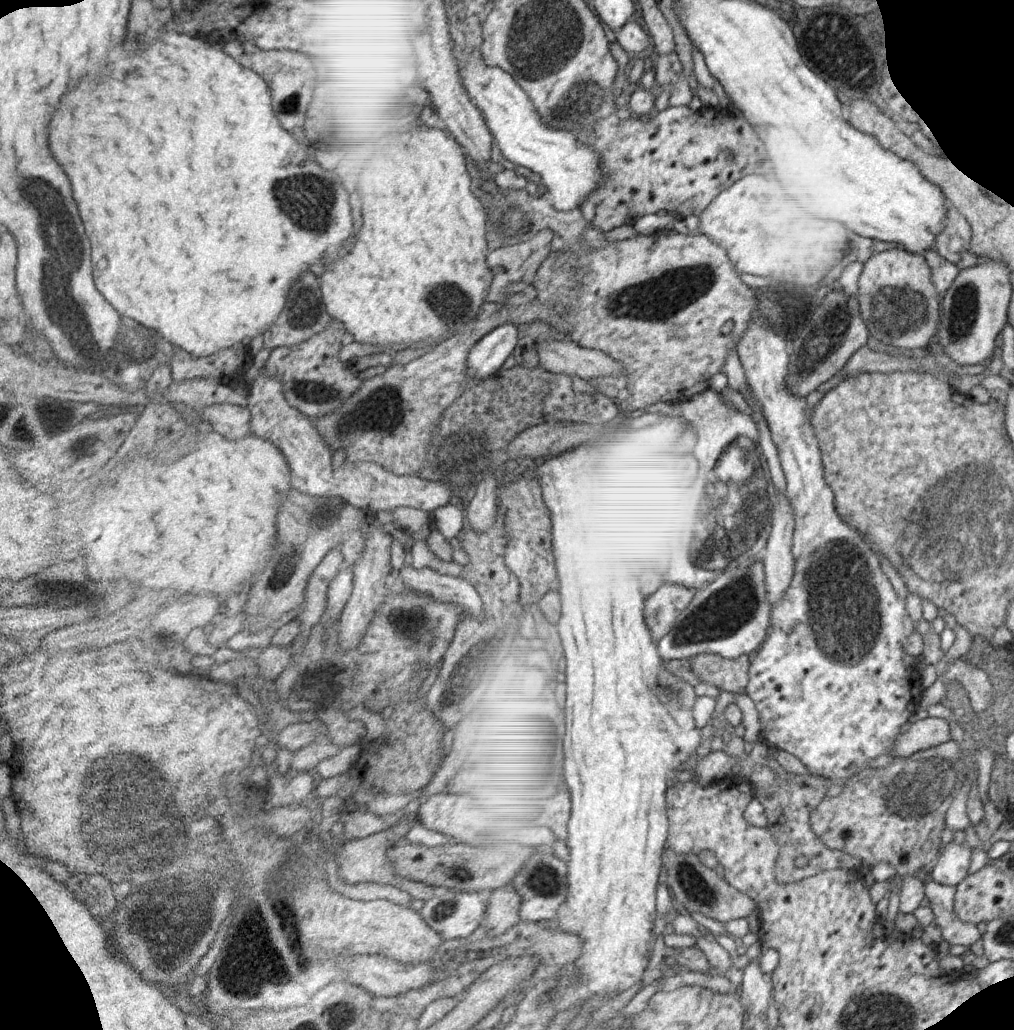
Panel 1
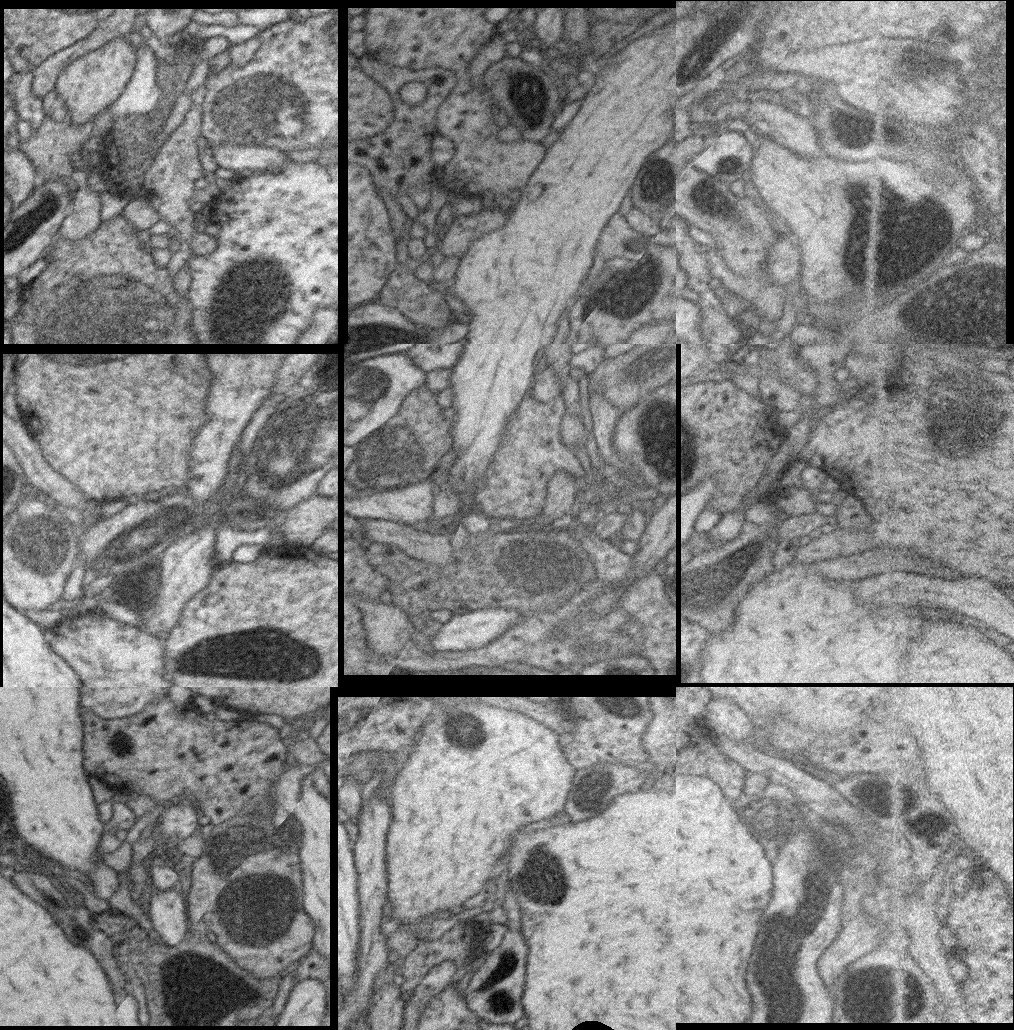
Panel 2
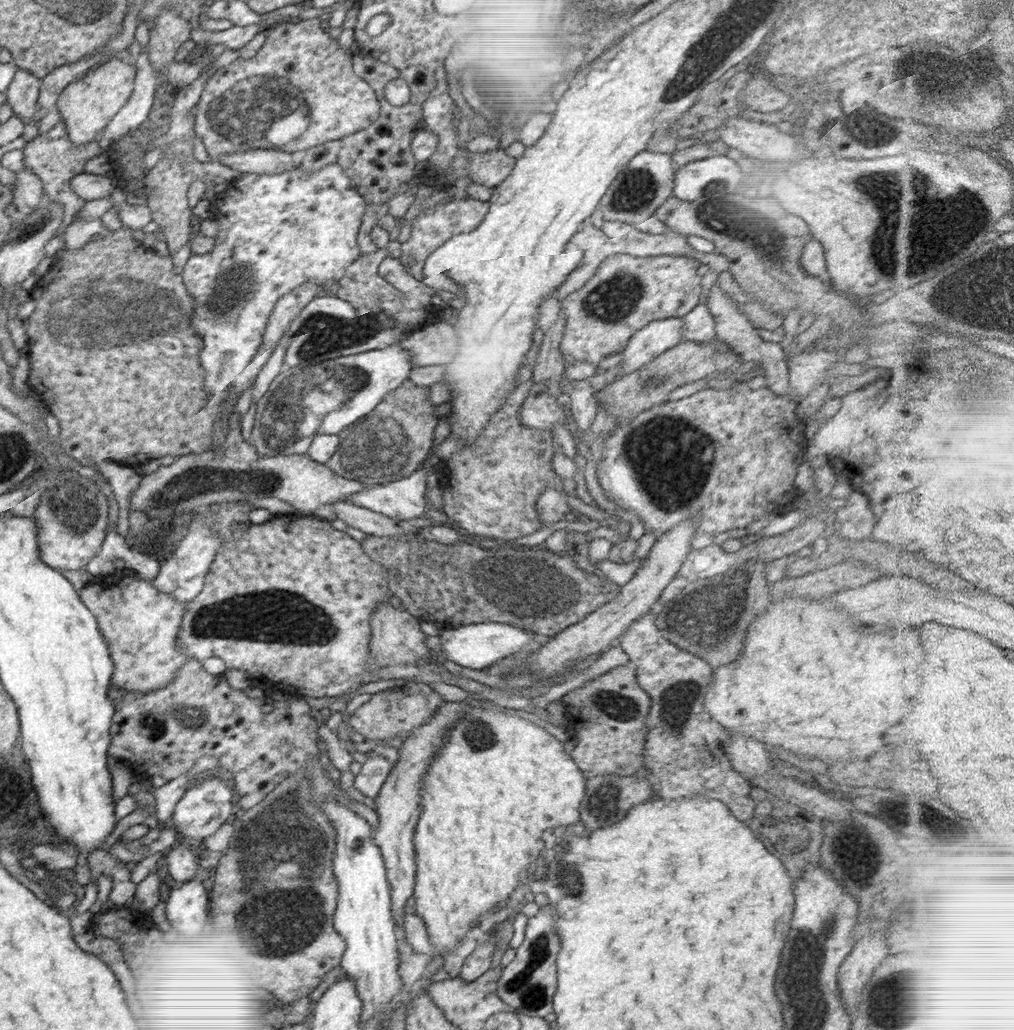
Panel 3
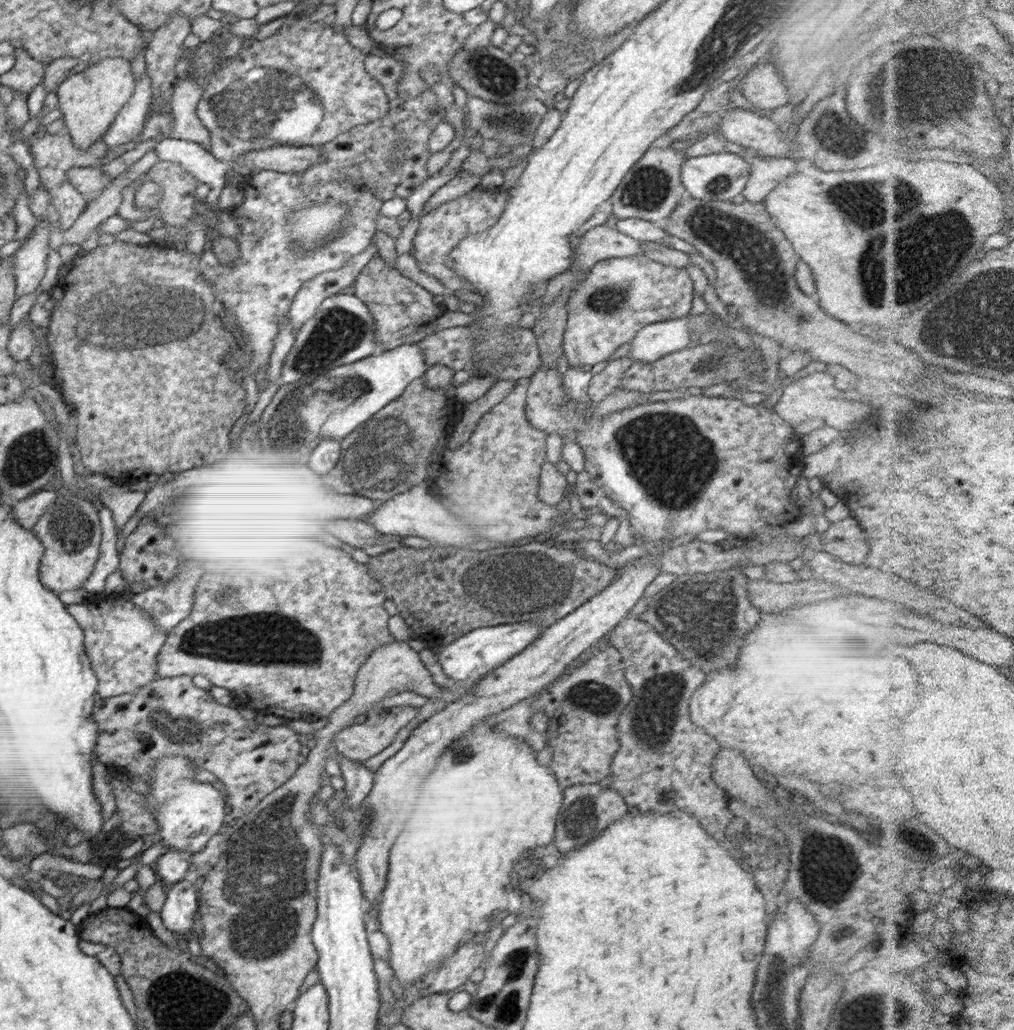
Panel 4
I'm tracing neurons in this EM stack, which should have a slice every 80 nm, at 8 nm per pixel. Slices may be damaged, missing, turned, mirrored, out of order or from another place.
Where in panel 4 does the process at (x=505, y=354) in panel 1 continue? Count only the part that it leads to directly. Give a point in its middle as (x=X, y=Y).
(x=472, y=656)

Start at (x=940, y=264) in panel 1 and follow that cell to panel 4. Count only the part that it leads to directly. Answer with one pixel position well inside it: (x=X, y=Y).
(x=27, y=513)

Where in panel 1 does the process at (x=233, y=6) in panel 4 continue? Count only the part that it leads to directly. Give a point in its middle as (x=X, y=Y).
(x=951, y=868)

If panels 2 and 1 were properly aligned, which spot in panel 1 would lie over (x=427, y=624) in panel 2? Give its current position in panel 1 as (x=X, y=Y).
(x=523, y=343)

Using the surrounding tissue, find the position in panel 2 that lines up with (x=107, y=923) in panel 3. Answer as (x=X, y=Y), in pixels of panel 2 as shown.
(x=95, y=922)

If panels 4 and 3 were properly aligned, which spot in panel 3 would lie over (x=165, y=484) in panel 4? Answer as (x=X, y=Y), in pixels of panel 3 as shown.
(x=167, y=469)

